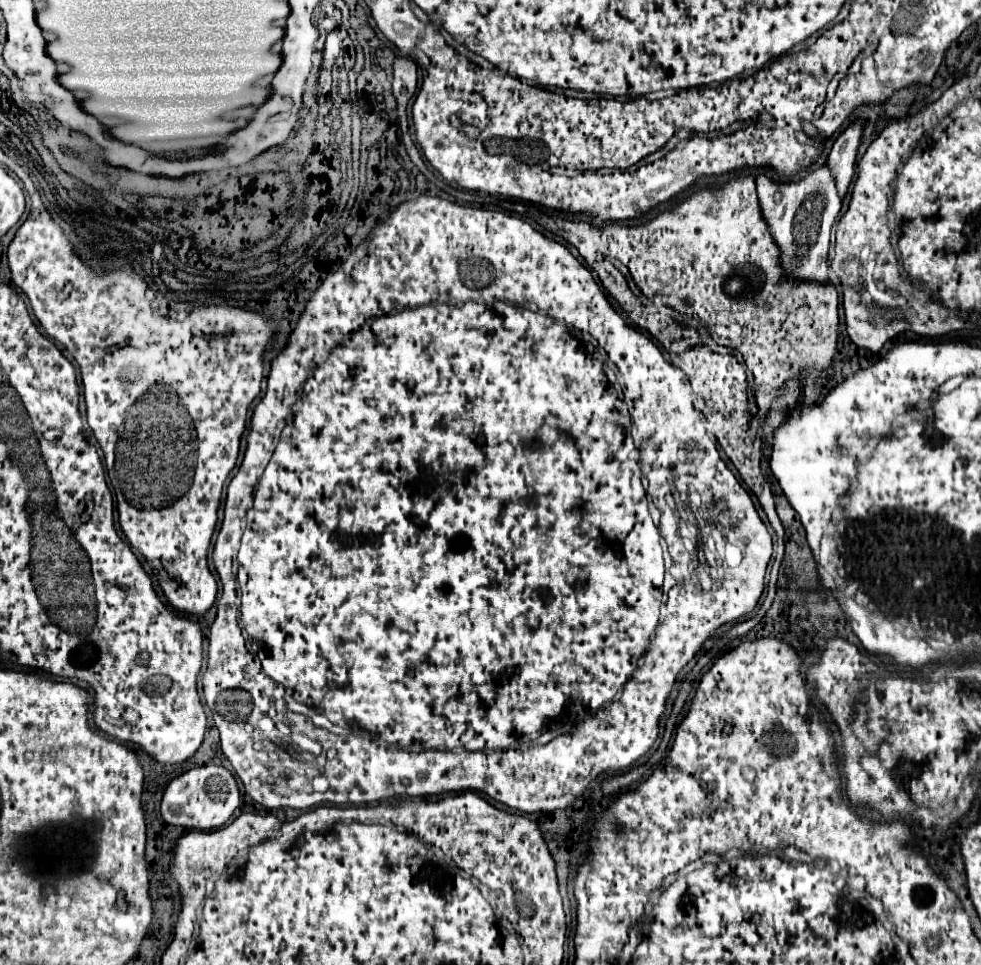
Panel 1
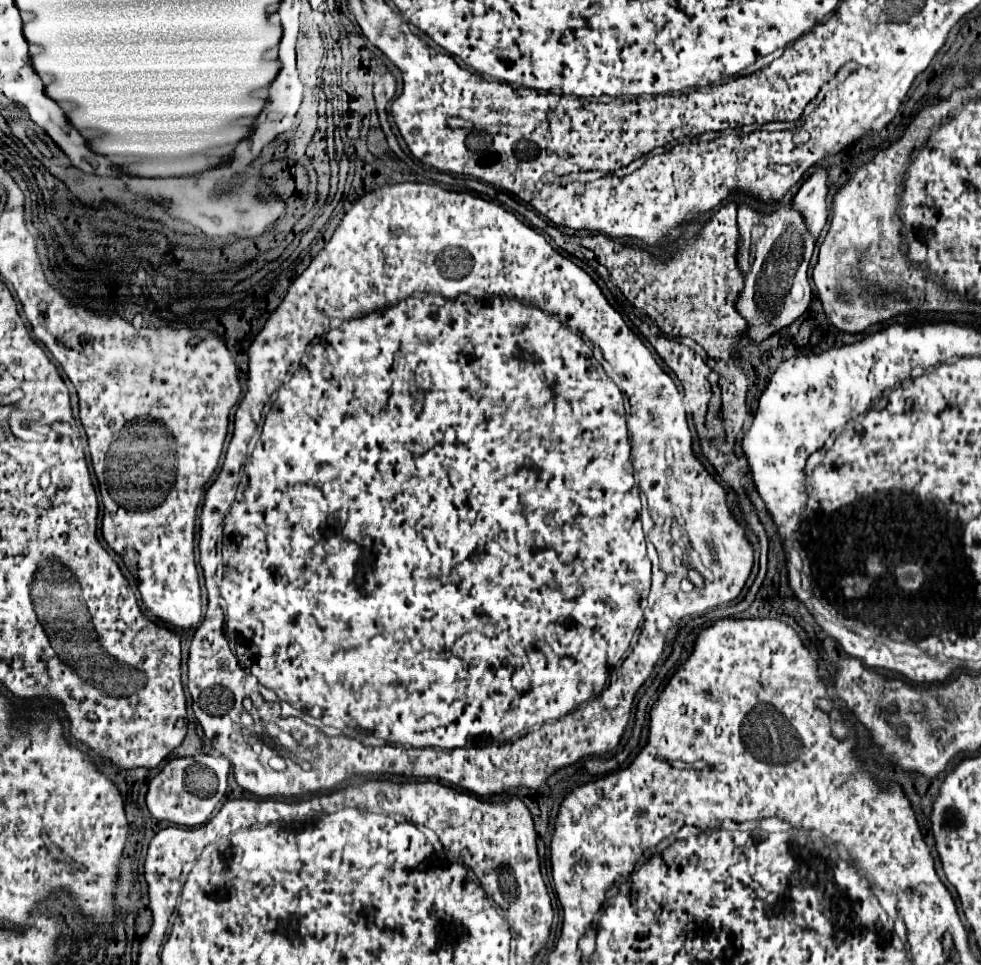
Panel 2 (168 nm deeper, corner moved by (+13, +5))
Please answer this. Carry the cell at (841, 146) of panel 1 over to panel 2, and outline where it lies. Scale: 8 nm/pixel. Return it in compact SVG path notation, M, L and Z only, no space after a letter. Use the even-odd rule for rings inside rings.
M817 168L815 174L803 186L799 188L797 196L793 198L793 208L805 216L805 224L809 224L809 232L813 232L813 238L817 240L825 222L827 222L827 172L823 168Z

